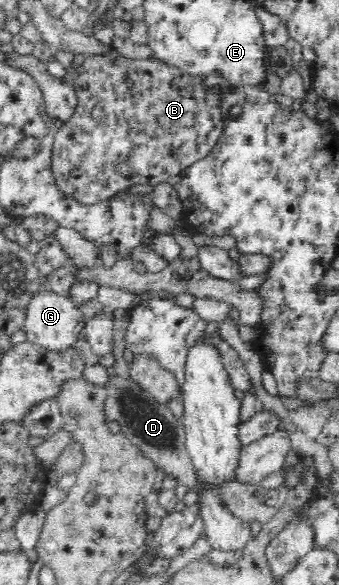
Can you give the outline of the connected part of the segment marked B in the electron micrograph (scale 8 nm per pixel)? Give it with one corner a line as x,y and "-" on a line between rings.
103,50
93,56
87,56
83,63
79,76
74,83
77,93
77,114
57,131
52,144
52,155
50,156
51,174
56,187
69,199
75,200
81,205
98,205
112,202
113,196
134,184
147,184
156,187
165,183
167,178
177,176
185,167
193,164
196,160
203,158
216,144
222,133
222,115
220,114
219,95
217,87
205,87
203,78
191,76
176,67
168,66
161,60
151,58
129,59
121,55
117,50

